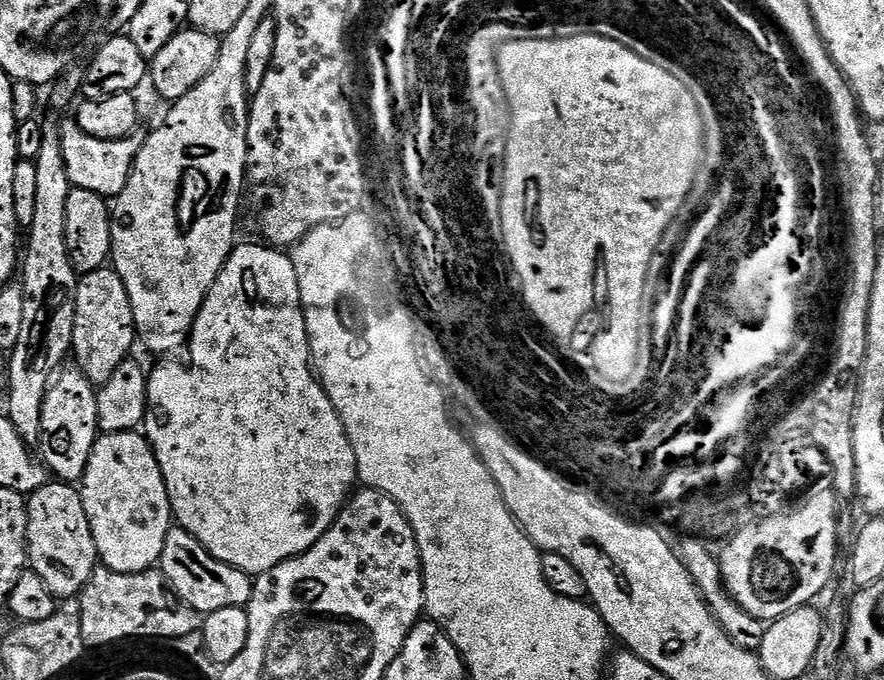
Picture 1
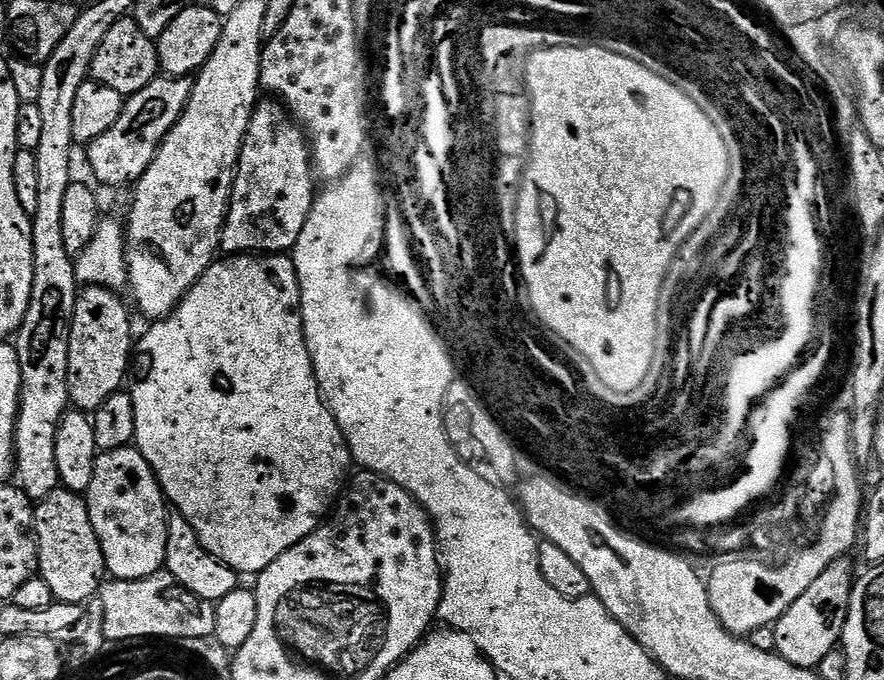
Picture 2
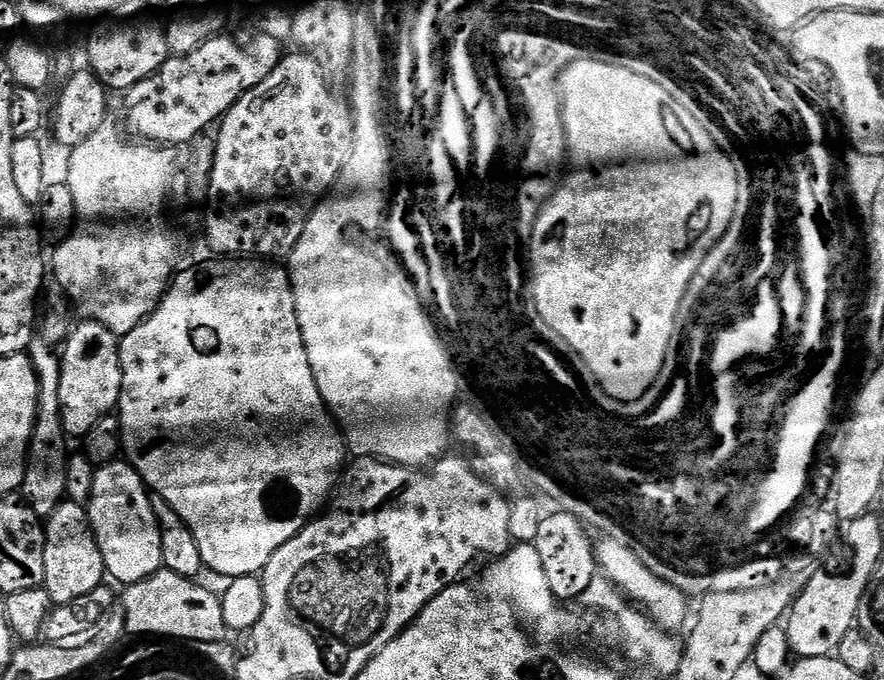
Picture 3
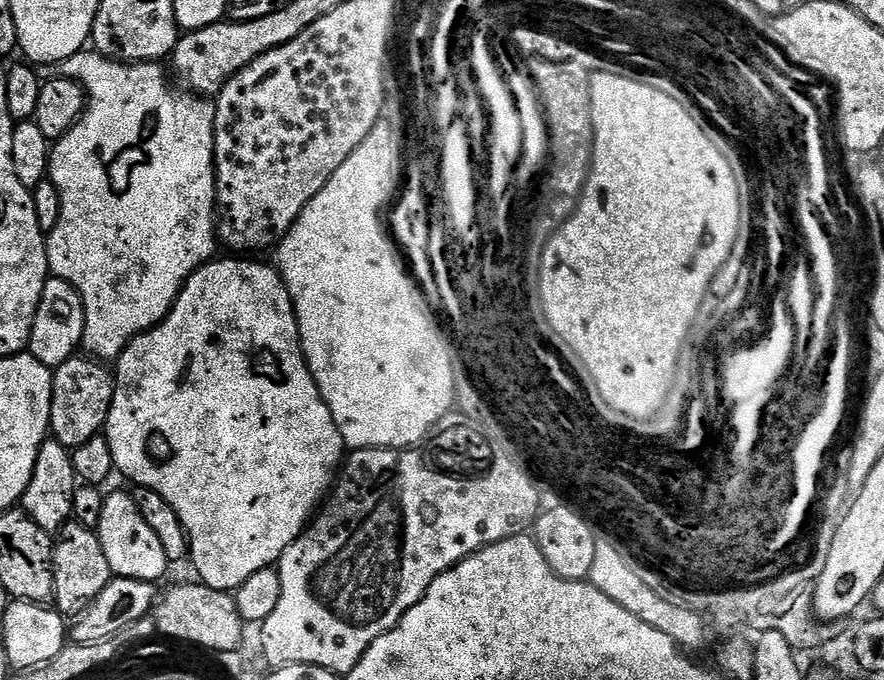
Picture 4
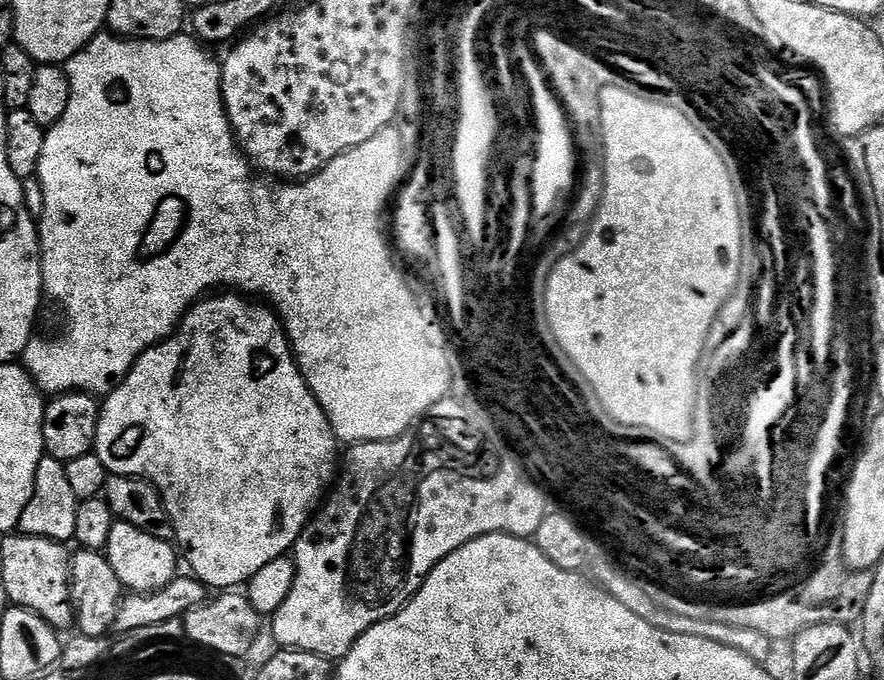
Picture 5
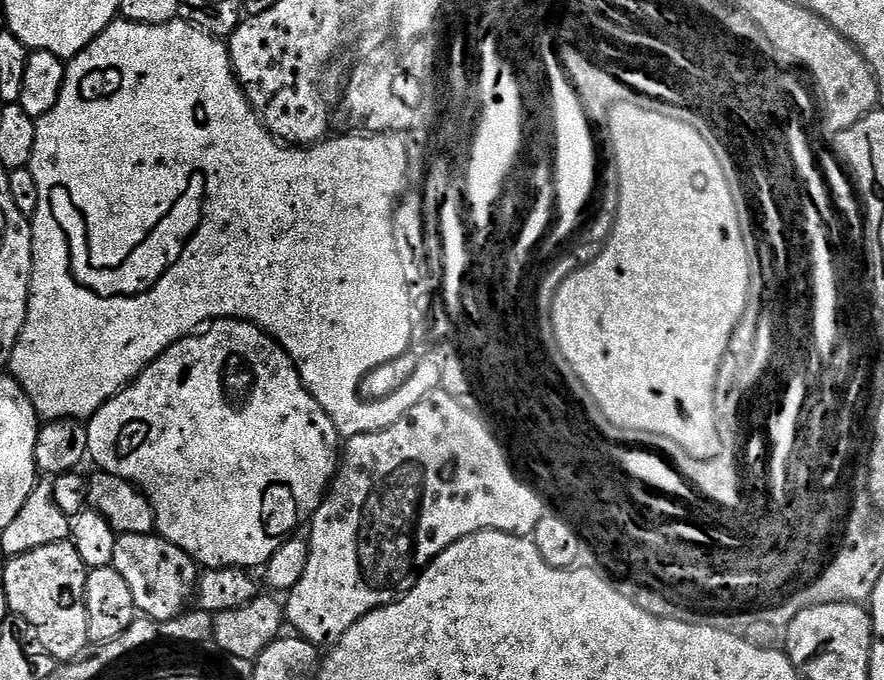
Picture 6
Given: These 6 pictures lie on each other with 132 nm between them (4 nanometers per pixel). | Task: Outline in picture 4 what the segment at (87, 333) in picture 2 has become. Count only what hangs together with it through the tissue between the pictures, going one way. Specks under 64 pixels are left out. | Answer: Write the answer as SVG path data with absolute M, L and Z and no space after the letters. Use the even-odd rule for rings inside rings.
M75 354L58 365L52 374L51 439L71 450L82 446L82 442L90 442L90 438L101 435L108 422L115 389L116 377L107 363L84 354Z

